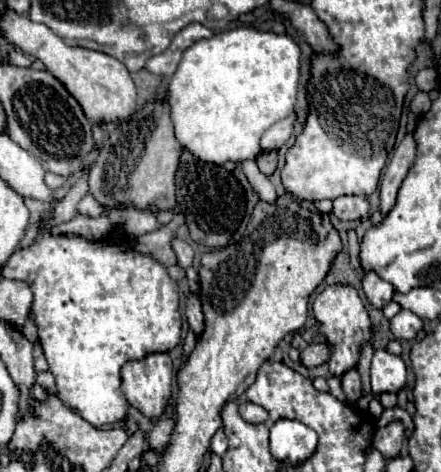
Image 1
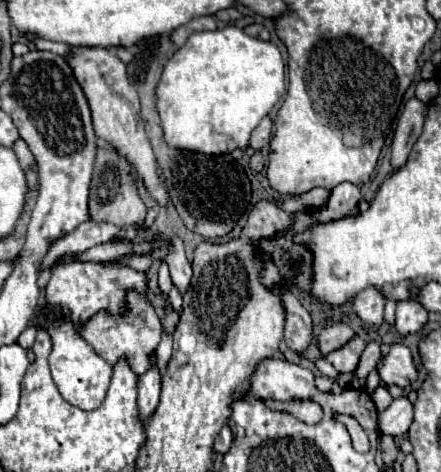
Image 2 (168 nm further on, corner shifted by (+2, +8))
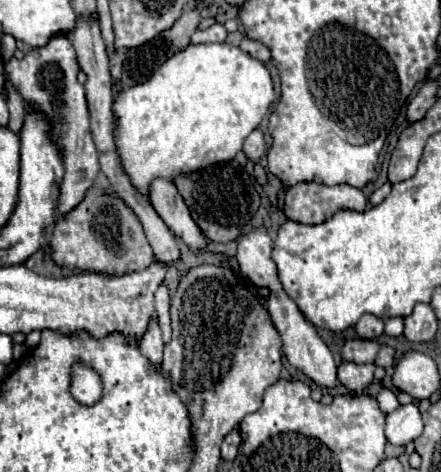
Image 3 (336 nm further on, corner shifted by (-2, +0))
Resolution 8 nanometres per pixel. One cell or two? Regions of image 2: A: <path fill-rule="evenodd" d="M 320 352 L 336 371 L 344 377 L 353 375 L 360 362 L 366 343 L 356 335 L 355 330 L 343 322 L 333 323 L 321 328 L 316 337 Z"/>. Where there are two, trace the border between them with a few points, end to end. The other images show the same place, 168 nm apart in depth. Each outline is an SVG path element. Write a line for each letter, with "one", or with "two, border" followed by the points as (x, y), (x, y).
A: two, border (355, 333), (343, 345), (324, 354)

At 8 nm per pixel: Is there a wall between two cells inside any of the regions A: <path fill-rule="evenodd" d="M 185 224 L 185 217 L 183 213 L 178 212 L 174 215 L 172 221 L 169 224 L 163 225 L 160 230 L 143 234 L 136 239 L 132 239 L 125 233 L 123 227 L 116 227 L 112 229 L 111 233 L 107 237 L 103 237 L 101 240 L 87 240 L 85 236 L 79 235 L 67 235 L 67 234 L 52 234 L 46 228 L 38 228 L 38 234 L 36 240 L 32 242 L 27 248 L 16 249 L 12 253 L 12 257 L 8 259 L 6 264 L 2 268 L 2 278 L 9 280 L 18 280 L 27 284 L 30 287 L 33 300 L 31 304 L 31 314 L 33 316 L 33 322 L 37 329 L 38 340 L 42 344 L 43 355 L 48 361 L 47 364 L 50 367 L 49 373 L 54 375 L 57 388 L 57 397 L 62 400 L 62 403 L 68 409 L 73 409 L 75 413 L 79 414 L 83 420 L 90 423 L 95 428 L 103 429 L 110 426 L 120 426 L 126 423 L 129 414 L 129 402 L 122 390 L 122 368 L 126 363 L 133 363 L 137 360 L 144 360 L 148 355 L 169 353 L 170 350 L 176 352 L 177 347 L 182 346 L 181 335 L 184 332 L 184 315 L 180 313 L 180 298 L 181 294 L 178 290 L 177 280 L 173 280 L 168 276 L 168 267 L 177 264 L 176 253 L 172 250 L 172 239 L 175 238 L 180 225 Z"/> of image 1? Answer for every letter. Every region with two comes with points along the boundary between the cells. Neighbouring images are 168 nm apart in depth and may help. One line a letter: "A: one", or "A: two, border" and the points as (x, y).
A: two, border (132, 239), (131, 242), (138, 249), (154, 255), (167, 267)

